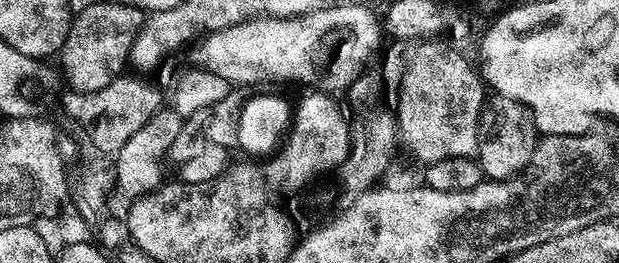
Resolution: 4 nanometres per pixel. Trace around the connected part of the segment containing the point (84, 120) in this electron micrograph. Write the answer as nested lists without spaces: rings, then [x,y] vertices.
[[[119,76],[108,84],[108,88],[100,88],[100,92],[91,94],[67,93],[66,106],[70,109],[70,114],[82,125],[84,133],[90,137],[90,142],[95,146],[97,153],[102,156],[113,156],[118,153],[148,120],[163,105],[162,98],[144,82],[136,78],[126,78]]]

